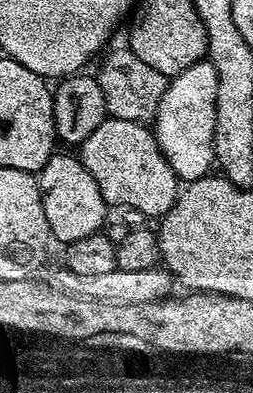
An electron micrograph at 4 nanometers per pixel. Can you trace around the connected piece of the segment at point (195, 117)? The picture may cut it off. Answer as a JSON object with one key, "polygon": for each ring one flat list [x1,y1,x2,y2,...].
{"polygon":[[206,59,193,63,189,71,170,78,165,95,155,112,153,132,169,167,179,176,180,182,196,181,208,176,215,165,213,131,217,107,217,70]]}

